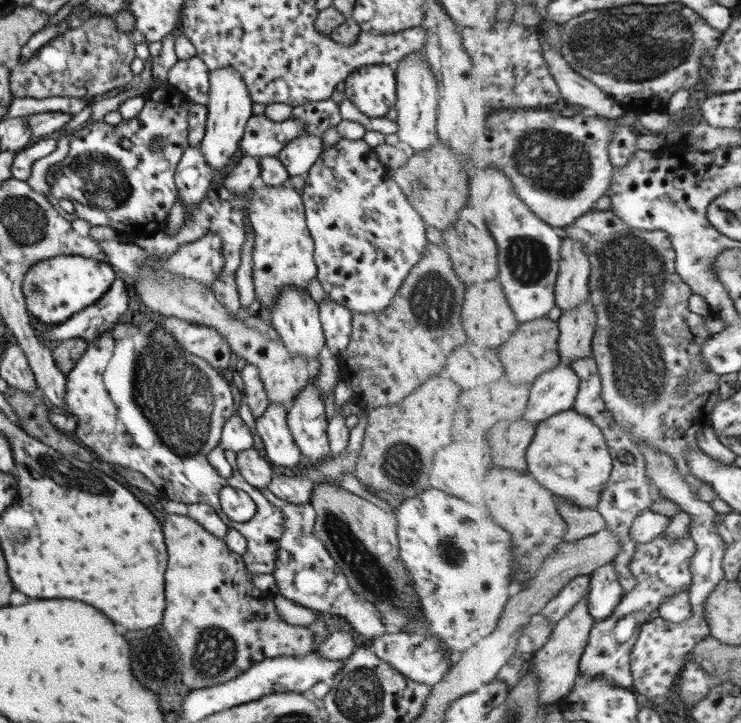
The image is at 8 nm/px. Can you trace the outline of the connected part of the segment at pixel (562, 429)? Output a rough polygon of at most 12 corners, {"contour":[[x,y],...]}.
{"contour":[[574,408],[539,424],[533,476],[592,509],[614,469],[601,428]]}

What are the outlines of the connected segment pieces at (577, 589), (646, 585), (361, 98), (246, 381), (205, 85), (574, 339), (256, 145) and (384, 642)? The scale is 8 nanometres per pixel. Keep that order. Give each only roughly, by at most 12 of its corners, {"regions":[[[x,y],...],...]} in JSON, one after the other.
{"regions":[[[590,575],[577,576],[543,607],[557,623],[590,594]],[[661,533],[638,545],[637,578],[593,625],[579,674],[633,687],[645,622],[693,586],[697,543]],[[359,66],[342,81],[361,114],[391,116],[393,67]],[[245,362],[239,371],[242,397],[254,420],[269,403],[256,366]],[[197,55],[176,59],[167,83],[205,105],[209,71]],[[590,302],[564,312],[561,363],[594,356],[598,313]],[[251,115],[240,140],[243,156],[276,157],[301,134],[303,120],[271,122]],[[385,632],[366,646],[408,680],[445,681],[451,658],[420,632]]]}

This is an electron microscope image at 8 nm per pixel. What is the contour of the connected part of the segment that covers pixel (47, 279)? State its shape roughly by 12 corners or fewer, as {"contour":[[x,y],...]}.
{"contour":[[79,255],[40,260],[21,279],[27,312],[58,325],[116,278]]}

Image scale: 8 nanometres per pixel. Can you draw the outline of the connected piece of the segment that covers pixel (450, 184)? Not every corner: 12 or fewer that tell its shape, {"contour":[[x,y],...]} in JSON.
{"contour":[[437,139],[390,173],[424,225],[443,232],[469,176]]}

